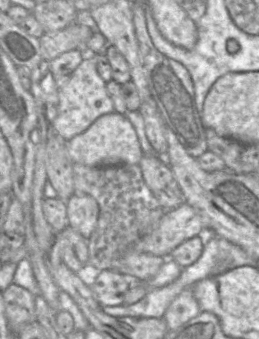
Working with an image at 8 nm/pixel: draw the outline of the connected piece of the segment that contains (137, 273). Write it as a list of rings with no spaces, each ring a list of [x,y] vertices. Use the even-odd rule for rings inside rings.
[[[79,163],[73,165],[74,191],[92,196],[99,205],[99,216],[94,230],[88,238],[89,261],[98,270],[112,270],[134,281],[147,281],[152,278],[166,258],[133,250],[133,244],[150,234],[158,222],[170,210],[165,210],[146,185],[139,164],[91,167]]]

